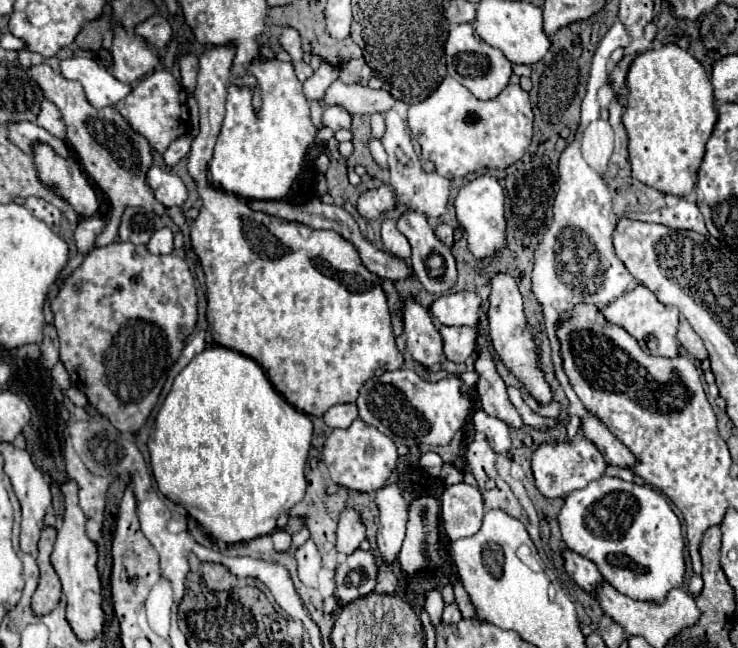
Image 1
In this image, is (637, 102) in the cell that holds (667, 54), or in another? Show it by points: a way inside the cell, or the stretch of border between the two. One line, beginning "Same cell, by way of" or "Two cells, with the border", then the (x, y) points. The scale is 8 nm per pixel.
Same cell, by way of (648, 59), (648, 81)

